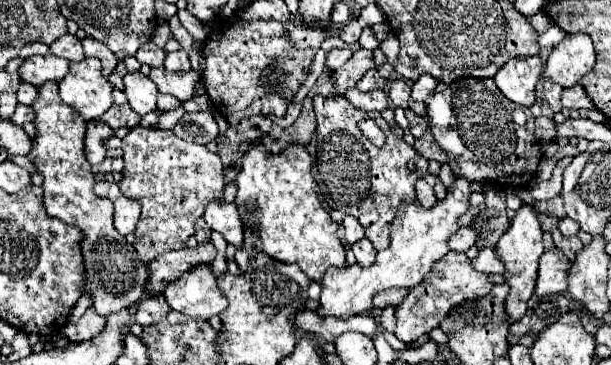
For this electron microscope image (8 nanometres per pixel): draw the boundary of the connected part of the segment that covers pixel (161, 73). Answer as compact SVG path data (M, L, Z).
M165 67L159 69L151 69L149 77L153 79L153 83L157 85L159 93L169 93L173 97L177 97L179 101L189 101L193 97L193 87L195 81L201 77L197 71L189 71L189 73L171 73Z

